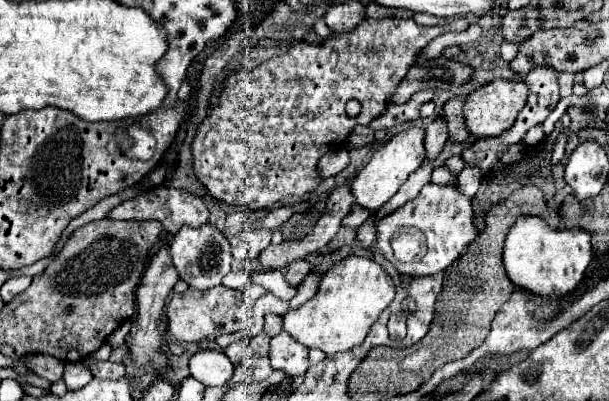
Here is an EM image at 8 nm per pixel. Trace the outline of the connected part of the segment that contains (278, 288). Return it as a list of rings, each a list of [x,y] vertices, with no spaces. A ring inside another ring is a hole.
[[[265,271],[265,273],[257,273],[253,275],[253,283],[259,283],[263,287],[267,287],[273,295],[277,295],[283,301],[291,301],[297,293],[297,287],[289,285],[285,275],[281,271]]]

